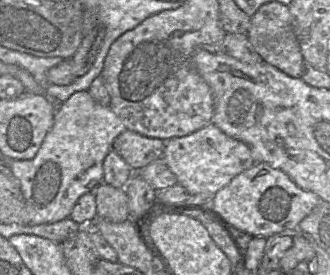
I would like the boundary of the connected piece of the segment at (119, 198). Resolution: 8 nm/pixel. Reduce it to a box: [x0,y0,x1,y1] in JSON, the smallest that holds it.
[94,184,130,223]

